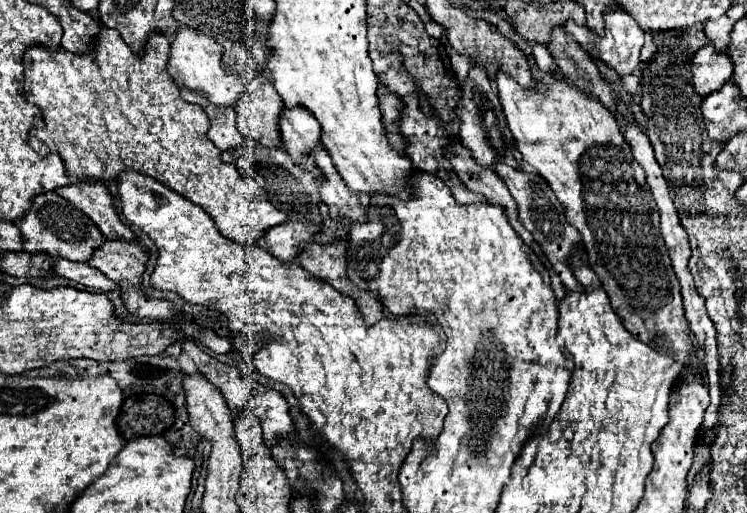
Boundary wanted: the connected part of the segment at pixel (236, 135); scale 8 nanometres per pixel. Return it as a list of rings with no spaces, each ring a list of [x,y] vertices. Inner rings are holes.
[[[208,105],[206,113],[210,117],[210,131],[208,139],[220,149],[220,151],[232,151],[240,145],[244,145],[244,135],[238,129],[236,123],[236,111],[230,107],[214,107]]]

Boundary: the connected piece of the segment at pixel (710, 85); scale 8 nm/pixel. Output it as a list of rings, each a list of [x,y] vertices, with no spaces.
[[[712,43],[704,45],[694,57],[692,57],[692,77],[690,77],[690,83],[694,87],[694,91],[700,95],[700,97],[706,97],[714,91],[718,91],[726,81],[730,81],[730,59],[726,59],[726,51],[722,53],[716,53]]]

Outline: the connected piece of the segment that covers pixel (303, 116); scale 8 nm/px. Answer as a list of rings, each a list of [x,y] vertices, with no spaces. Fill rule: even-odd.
[[[284,109],[280,115],[280,135],[294,163],[300,163],[310,149],[322,145],[322,127],[306,109]]]

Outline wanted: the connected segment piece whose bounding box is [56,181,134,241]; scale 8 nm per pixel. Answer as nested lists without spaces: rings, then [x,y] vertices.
[[[70,183],[68,187],[62,187],[56,191],[64,199],[68,199],[74,207],[84,211],[102,231],[106,239],[124,239],[134,241],[134,233],[128,225],[124,225],[118,217],[118,211],[114,207],[114,199],[108,193],[104,183]]]

